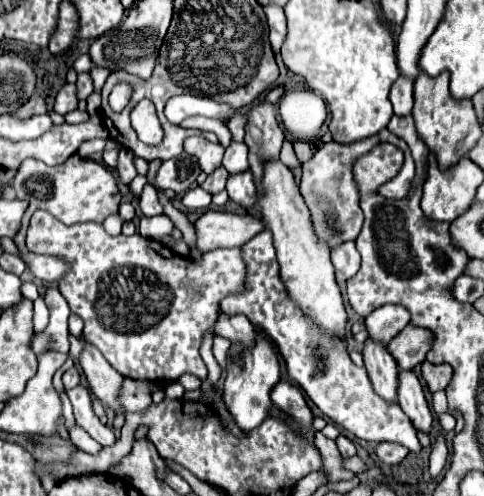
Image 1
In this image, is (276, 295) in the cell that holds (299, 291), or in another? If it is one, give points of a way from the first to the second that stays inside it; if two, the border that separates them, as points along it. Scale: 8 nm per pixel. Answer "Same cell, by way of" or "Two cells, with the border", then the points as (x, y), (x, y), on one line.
Two cells, with the border (280, 267), (280, 276), (287, 293), (290, 295), (291, 301), (295, 302), (295, 305), (307, 318)

